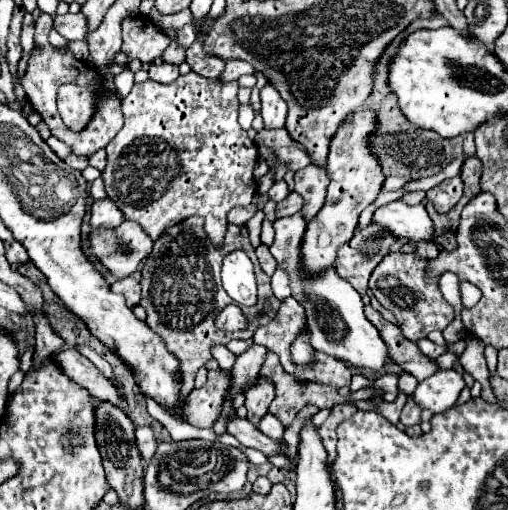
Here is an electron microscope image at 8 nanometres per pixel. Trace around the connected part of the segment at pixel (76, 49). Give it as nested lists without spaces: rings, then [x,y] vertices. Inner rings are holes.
[[[85,40],[69,41],[65,46],[78,60],[86,60],[89,55],[88,44]]]

